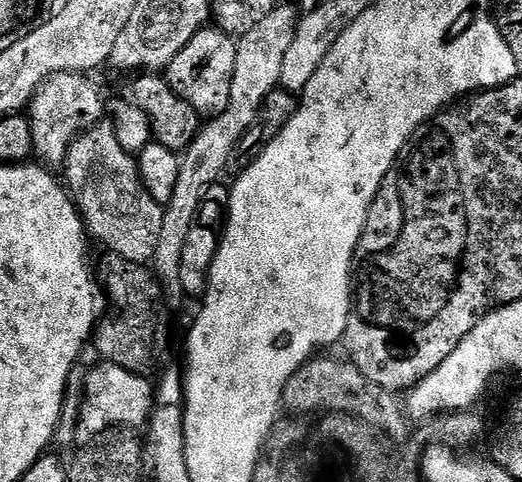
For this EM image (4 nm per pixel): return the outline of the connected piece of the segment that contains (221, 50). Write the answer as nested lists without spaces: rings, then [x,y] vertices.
[[[205,27],[167,66],[167,84],[183,99],[188,100],[201,116],[217,116],[229,105],[231,83],[237,65],[237,53],[238,46],[233,36],[220,27]]]

